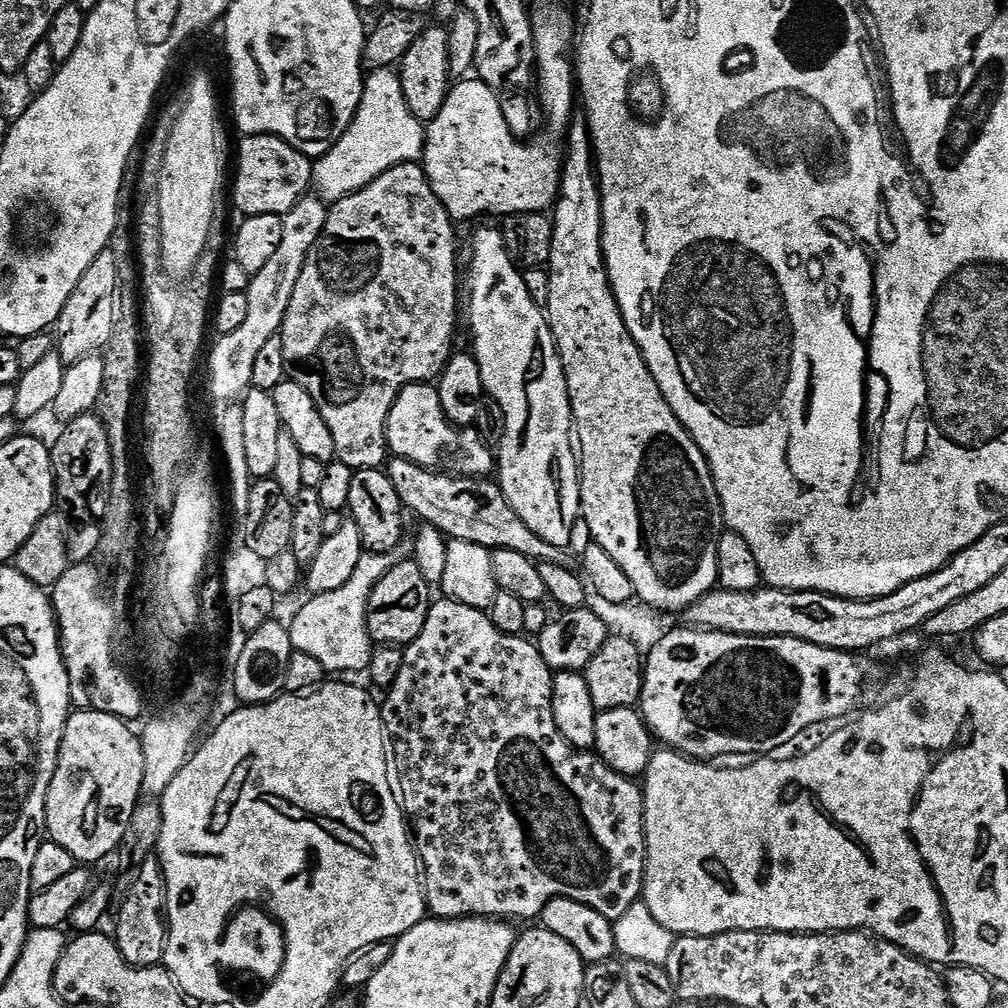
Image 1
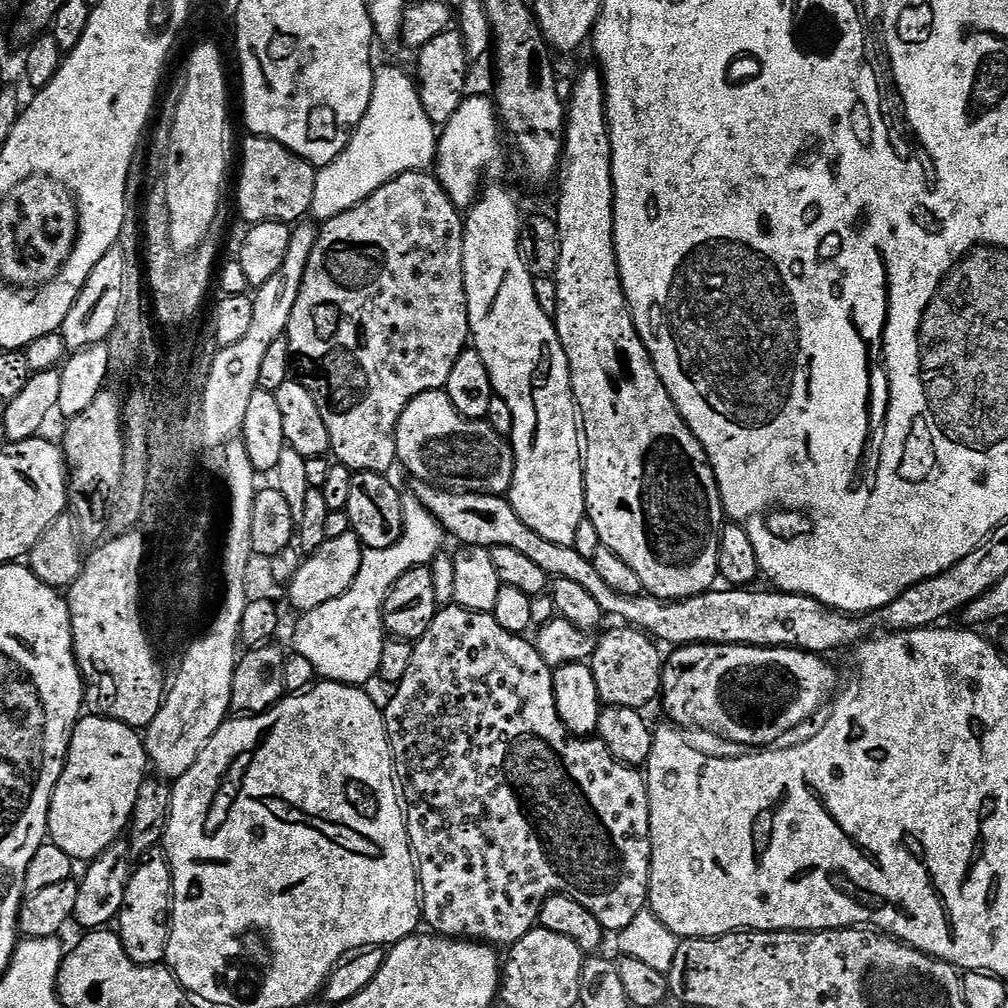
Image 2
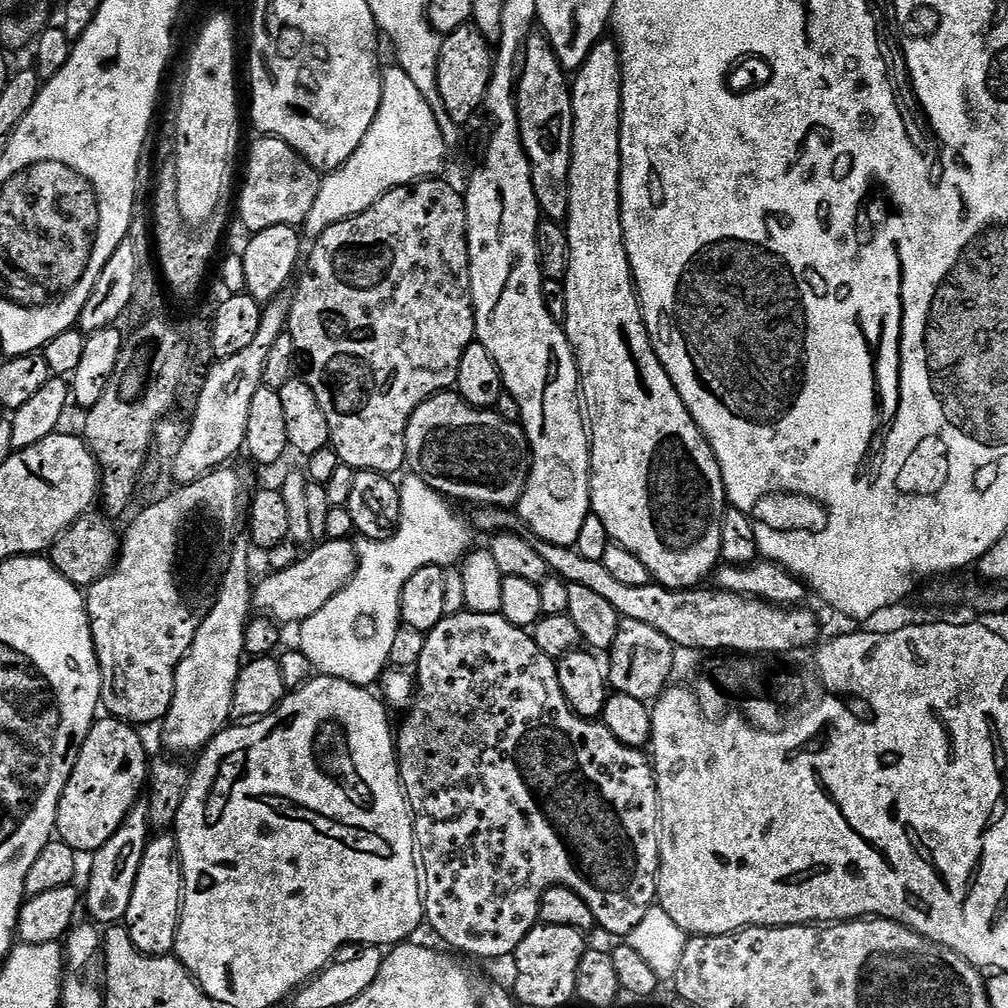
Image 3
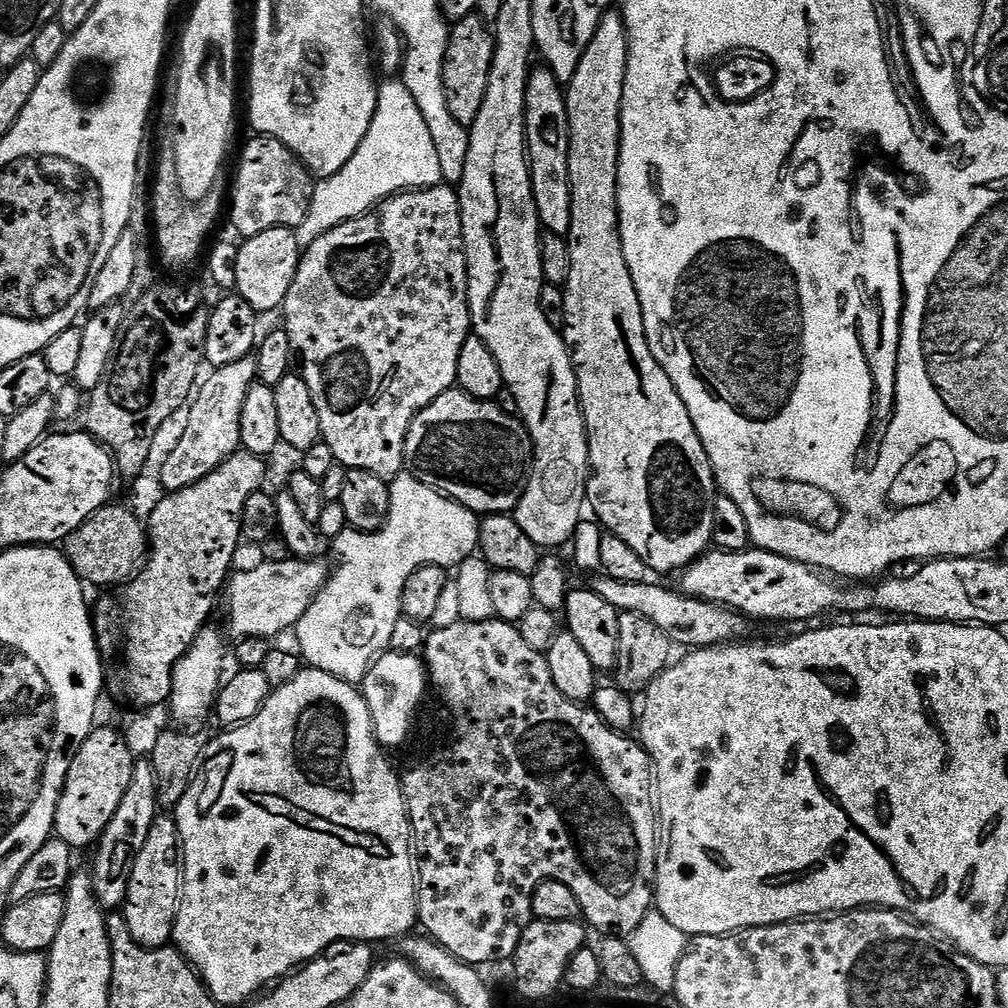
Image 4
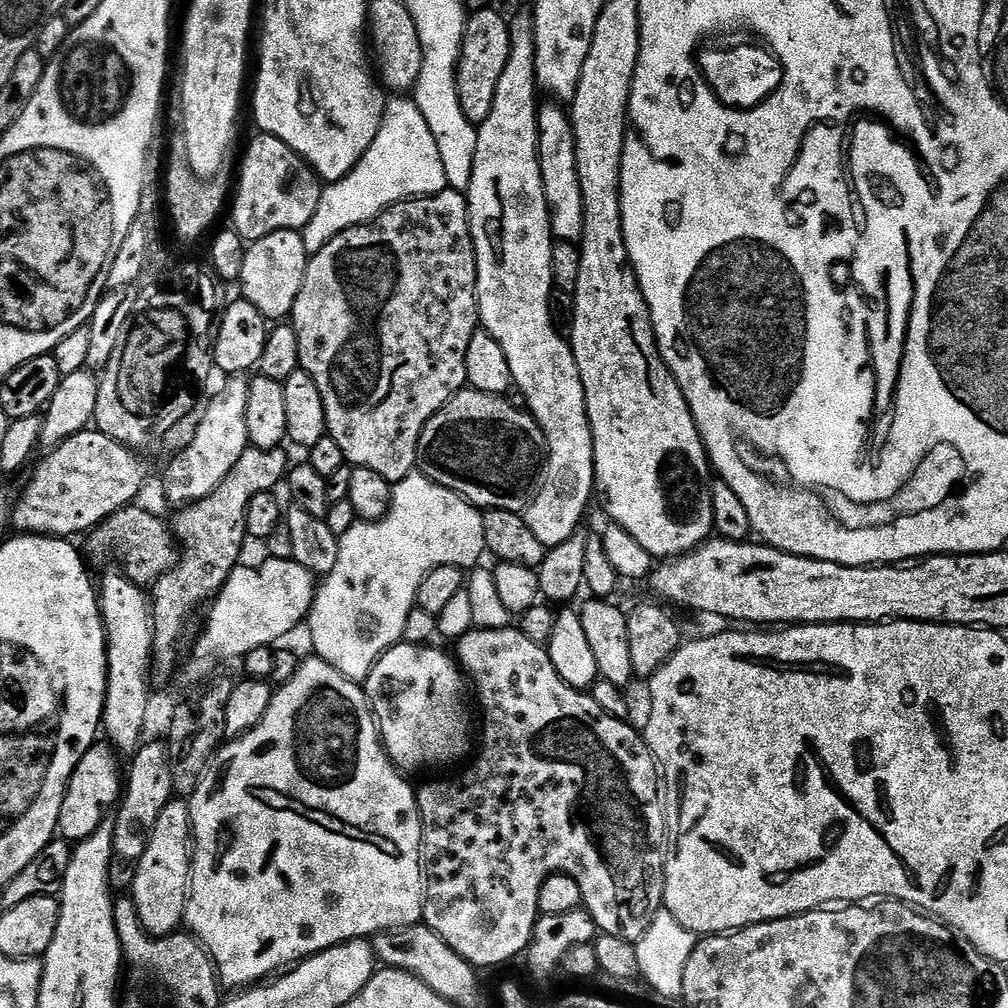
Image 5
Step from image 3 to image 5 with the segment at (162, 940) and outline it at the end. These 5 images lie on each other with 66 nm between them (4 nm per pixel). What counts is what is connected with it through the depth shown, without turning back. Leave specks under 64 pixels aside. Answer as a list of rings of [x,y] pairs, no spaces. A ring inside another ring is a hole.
[[[174,798],[158,814],[158,822],[154,822],[154,830],[150,834],[148,845],[145,846],[140,859],[135,861],[136,873],[133,871],[130,876],[130,899],[136,907],[136,916],[140,919],[140,925],[152,936],[171,936],[184,924],[184,908],[188,905],[193,851],[192,819],[188,800]]]

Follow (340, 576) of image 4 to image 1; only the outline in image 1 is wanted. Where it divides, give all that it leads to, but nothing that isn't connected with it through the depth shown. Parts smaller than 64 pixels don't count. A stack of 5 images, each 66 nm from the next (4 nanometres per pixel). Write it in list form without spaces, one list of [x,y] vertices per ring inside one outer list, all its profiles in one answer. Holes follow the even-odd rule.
[[[365,552],[350,574],[350,582],[346,586],[338,586],[338,590],[315,593],[296,612],[290,623],[292,647],[302,654],[310,654],[310,658],[318,658],[322,662],[325,673],[360,672],[369,667],[374,641],[368,632],[368,603],[372,597],[374,586],[392,569],[394,560],[391,555],[382,552]]]

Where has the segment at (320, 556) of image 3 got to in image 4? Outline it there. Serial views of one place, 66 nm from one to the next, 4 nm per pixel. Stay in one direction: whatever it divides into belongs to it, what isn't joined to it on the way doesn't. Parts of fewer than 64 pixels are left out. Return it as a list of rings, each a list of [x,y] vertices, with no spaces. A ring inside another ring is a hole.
[[[289,558],[286,561],[264,563],[258,570],[249,572],[237,571],[226,585],[226,600],[228,596],[228,628],[227,631],[236,635],[237,641],[246,639],[273,638],[284,631],[295,629],[297,622],[306,614],[306,610],[314,602],[317,594],[323,590],[330,575],[330,568],[323,564],[323,559],[313,558],[301,560]]]

